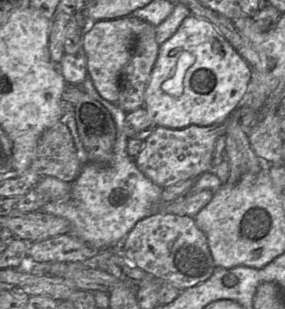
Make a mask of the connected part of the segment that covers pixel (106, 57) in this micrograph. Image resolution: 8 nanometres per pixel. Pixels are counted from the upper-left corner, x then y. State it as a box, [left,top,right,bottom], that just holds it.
[83,17,151,105]

